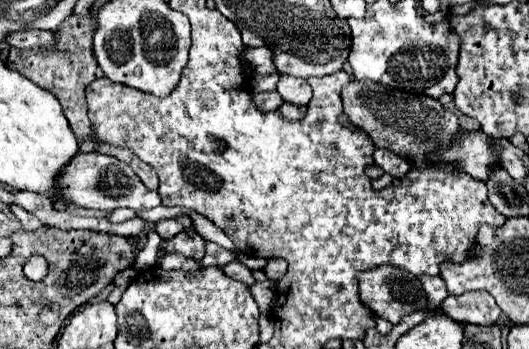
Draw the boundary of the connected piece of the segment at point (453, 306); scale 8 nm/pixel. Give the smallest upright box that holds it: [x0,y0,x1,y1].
[441,290,501,326]

